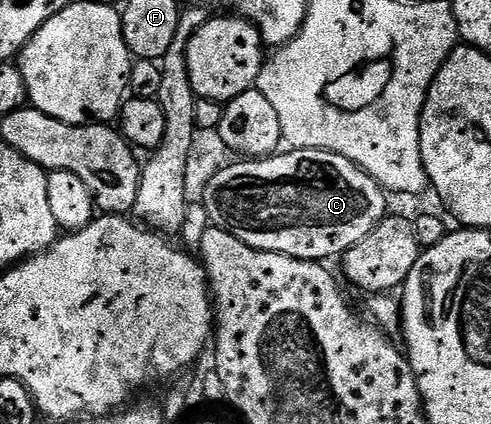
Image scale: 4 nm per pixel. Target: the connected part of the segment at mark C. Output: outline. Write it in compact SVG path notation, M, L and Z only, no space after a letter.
M288 149L285 152L285 155L273 153L247 161L232 161L215 173L205 187L202 202L202 210L208 214L207 222L213 227L226 229L226 233L238 237L238 241L246 241L246 245L255 251L282 253L295 259L329 261L358 245L358 241L362 241L362 237L370 234L389 214L389 196L384 188L354 161L318 149Z

